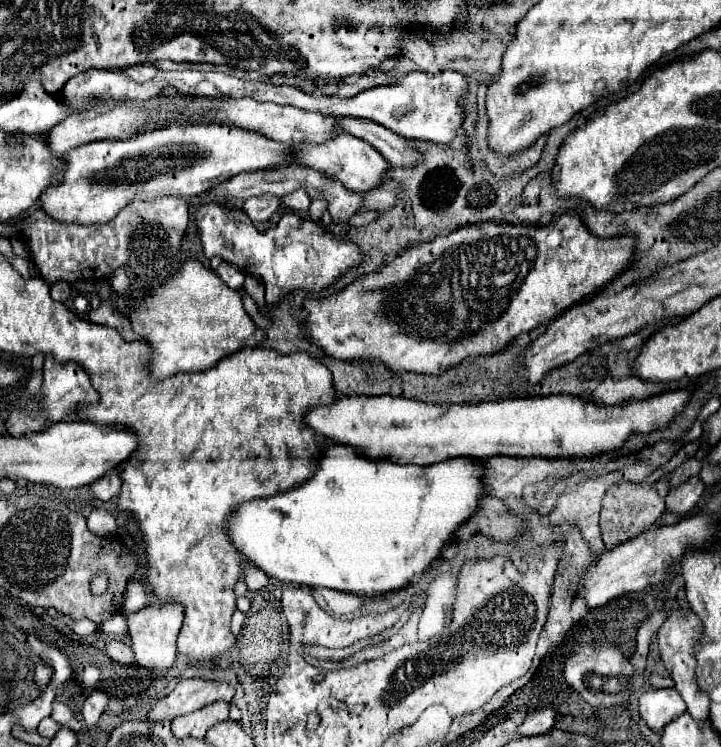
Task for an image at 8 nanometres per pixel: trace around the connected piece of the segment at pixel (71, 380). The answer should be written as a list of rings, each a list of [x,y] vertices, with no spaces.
[[[52,355],[44,359],[44,397],[40,401],[40,413],[48,423],[78,421],[76,407],[96,399],[98,395],[82,367],[74,363],[56,363]]]

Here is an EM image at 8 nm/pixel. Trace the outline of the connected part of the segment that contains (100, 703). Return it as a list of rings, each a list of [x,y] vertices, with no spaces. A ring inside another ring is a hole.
[[[100,689],[92,691],[92,693],[86,697],[84,709],[82,709],[82,717],[84,717],[84,723],[86,723],[88,729],[92,729],[92,727],[98,723],[100,715],[102,715],[102,711],[104,711],[104,707],[106,707],[106,703],[108,703],[108,695],[106,695],[104,691],[100,691]]]

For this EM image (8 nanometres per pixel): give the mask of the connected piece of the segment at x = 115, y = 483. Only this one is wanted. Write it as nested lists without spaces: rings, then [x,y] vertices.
[[[110,471],[106,473],[104,477],[96,479],[92,485],[90,485],[90,491],[96,499],[100,501],[110,501],[112,497],[116,497],[120,493],[120,477],[118,477],[118,471]]]

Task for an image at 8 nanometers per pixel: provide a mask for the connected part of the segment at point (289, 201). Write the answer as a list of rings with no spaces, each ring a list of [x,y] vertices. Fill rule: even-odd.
[[[298,189],[298,191],[282,197],[282,205],[290,207],[290,209],[294,209],[294,211],[308,211],[310,201],[312,201],[312,199],[308,197],[308,193],[306,193],[304,189]]]

